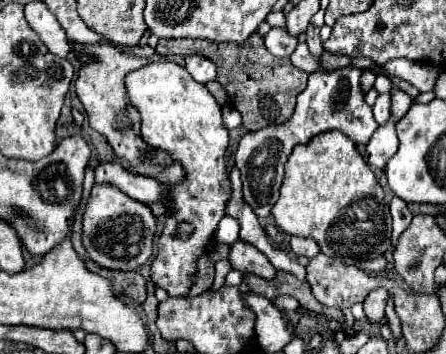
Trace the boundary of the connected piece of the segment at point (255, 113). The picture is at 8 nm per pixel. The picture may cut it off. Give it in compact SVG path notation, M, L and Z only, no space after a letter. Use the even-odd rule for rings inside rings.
M258 32L250 36L244 44L232 42L210 42L210 40L190 40L190 38L160 38L156 46L156 54L160 56L204 56L212 60L218 68L218 82L230 96L230 102L236 110L240 110L244 118L244 126L248 130L260 130L272 124L284 124L290 120L296 104L296 96L306 88L308 74L300 68L292 66L288 58L272 56Z

